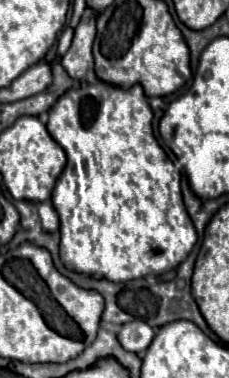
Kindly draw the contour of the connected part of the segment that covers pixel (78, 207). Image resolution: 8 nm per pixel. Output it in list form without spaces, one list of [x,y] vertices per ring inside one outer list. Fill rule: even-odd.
[[[96,81],[92,85],[82,85],[78,89],[70,89],[66,91],[56,105],[50,109],[50,119],[48,119],[48,131],[50,135],[62,145],[62,149],[66,151],[68,163],[62,171],[62,175],[56,181],[54,193],[52,193],[52,205],[60,217],[60,259],[62,263],[76,273],[84,273],[90,275],[94,279],[108,279],[114,283],[124,283],[124,281],[132,281],[132,279],[140,279],[146,275],[162,275],[168,273],[172,269],[176,269],[192,251],[194,243],[196,243],[196,229],[192,225],[192,219],[186,213],[186,207],[182,203],[182,193],[180,193],[180,171],[172,165],[172,161],[168,159],[166,151],[158,145],[154,131],[152,131],[152,109],[148,105],[148,99],[142,91],[140,85],[134,85],[130,89],[116,89],[112,85],[106,85],[102,81]]]

